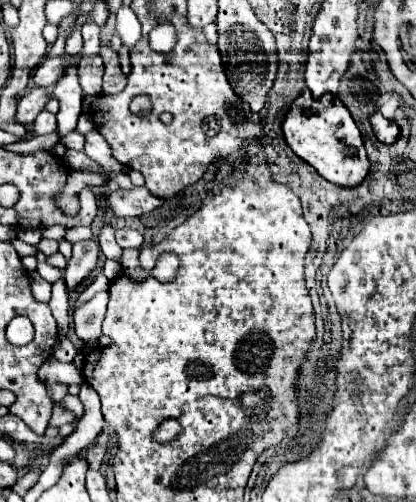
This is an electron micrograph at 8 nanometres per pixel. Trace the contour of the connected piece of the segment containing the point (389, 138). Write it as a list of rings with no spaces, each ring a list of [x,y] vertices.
[[[375,112],[371,116],[371,126],[373,126],[377,140],[383,142],[383,144],[393,144],[399,138],[399,126],[393,120],[383,118],[381,112]]]

